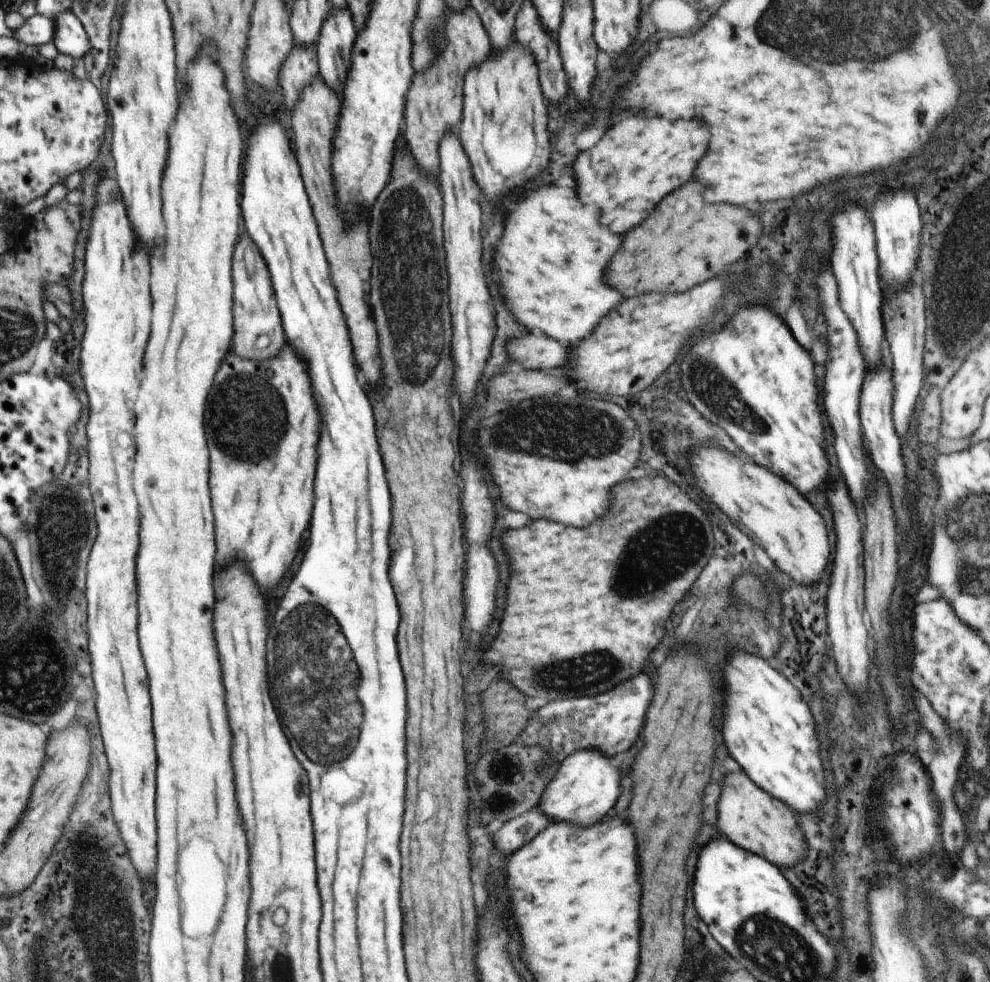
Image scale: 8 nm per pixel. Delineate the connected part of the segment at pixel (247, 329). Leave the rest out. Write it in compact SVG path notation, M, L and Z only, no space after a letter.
M244 232L234 248L234 350L238 356L255 361L272 358L284 346L284 330L276 306L270 274L254 240Z

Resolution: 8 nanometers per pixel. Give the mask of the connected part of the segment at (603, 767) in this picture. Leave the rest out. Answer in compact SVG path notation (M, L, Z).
M582 749L567 756L546 785L536 808L552 822L567 822L579 827L589 827L604 820L620 796L621 770L610 762L612 759L592 749Z

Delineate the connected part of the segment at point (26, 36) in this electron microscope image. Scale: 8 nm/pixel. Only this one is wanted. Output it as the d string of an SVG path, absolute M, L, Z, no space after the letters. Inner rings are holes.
M34 15L27 18L17 30L13 30L13 36L22 46L39 47L49 43L55 31L55 22L44 15Z

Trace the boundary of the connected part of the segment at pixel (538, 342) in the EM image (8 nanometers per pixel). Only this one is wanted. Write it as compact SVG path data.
M525 332L506 344L512 362L527 369L562 370L567 366L570 345L563 344L542 332Z

